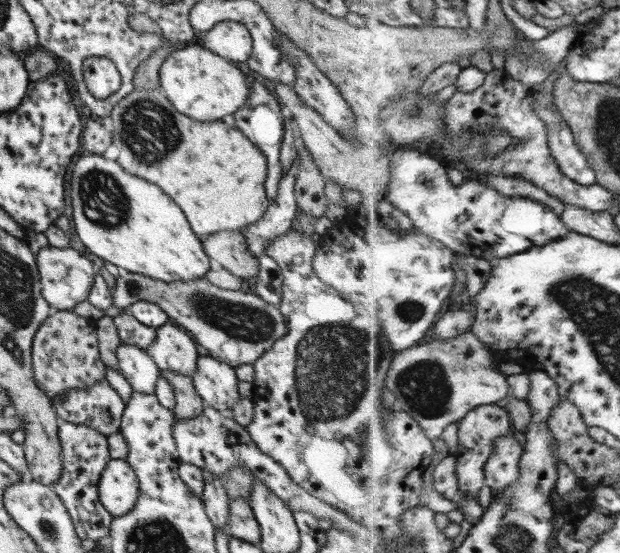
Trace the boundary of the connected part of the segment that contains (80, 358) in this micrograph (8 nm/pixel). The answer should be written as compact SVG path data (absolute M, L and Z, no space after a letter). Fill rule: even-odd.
M70 311L48 315L31 337L33 379L50 402L61 399L70 389L86 388L105 378L105 366L97 349L94 320Z

